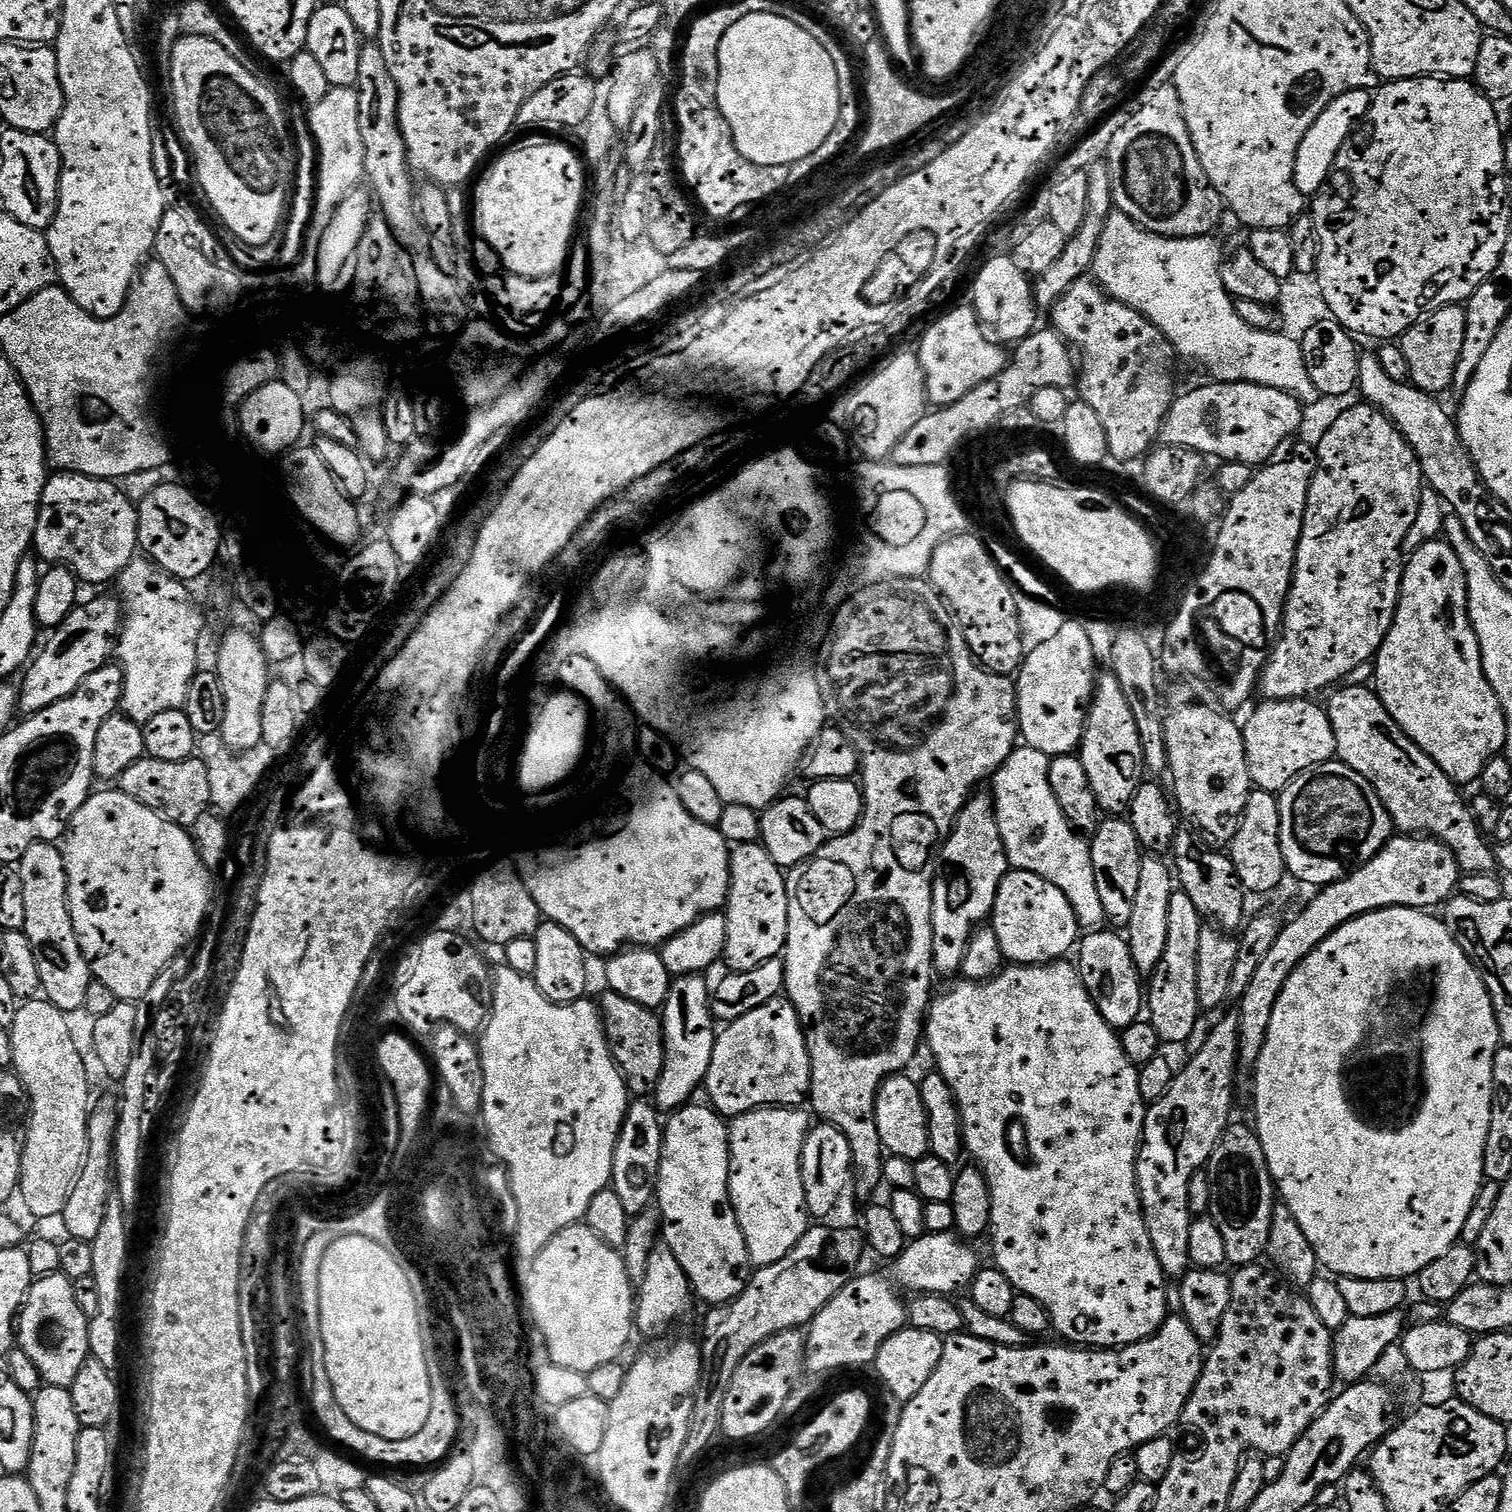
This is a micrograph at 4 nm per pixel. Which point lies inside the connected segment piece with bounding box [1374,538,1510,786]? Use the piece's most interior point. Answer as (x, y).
(1429, 675)

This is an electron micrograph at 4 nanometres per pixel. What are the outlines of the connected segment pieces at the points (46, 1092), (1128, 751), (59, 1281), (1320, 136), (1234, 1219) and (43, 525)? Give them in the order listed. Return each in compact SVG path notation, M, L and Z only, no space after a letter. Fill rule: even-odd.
M26 1000L17 1007L16 1017L10 1029L14 1046L12 1068L28 1092L30 1105L28 1137L22 1158L18 1196L19 1199L24 1199L29 1214L40 1220L48 1220L51 1216L59 1217L63 1213L66 1198L82 1170L84 1156L88 1153L90 1107L87 1102L86 1068L70 1039L64 1015L65 1012L58 1010L58 1006L54 1006L49 1000Z
M1114 674L1103 675L1099 679L1078 755L1082 766L1086 766L1086 775L1090 778L1090 786L1101 809L1108 814L1127 813L1134 794L1138 794L1140 785L1145 783L1146 769L1134 710Z
M63 1274L33 1279L18 1317L18 1347L30 1357L30 1362L34 1362L34 1366L38 1366L38 1374L44 1384L63 1388L71 1388L74 1378L78 1378L78 1370L82 1370L84 1363L90 1359L88 1319L86 1314L82 1314L82 1306L78 1306L78 1298L74 1298L72 1281L67 1280Z
M1355 88L1346 91L1334 100L1319 116L1318 121L1307 131L1299 146L1295 160L1295 185L1306 198L1317 195L1323 188L1338 152L1349 138L1356 122L1371 113L1373 93L1369 89Z
M1229 1123L1207 1163L1212 1181L1208 1216L1218 1226L1222 1242L1226 1242L1228 1264L1243 1266L1257 1263L1267 1253L1272 1209L1278 1203L1278 1192L1268 1173L1260 1135L1255 1127L1236 1123Z
M57 471L55 474L49 475L48 481L45 482L42 490L36 528L32 532L32 544L34 545L35 555L41 561L44 559L45 565L68 568L76 576L77 581L84 583L85 580L88 584L108 584L112 580L113 583L120 573L124 571L124 567L132 563L138 552L138 518L136 517L136 510L137 505L133 501L128 500L126 494L122 494L122 490L111 480L99 480L93 476L83 476L77 472Z

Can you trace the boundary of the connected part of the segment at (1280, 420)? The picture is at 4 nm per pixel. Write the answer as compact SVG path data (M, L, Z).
M1207 383L1201 388L1192 388L1189 392L1181 391L1172 401L1172 408L1164 420L1162 433L1163 443L1167 447L1199 452L1205 458L1217 456L1217 461L1220 462L1263 466L1277 455L1275 452L1304 424L1305 405L1300 397L1293 396L1291 392L1261 384Z

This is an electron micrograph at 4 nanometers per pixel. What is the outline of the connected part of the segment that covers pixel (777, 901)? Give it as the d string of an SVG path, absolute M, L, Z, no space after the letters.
M759 843L746 844L735 849L732 858L732 891L728 895L726 915L728 918L728 942L724 948L723 959L733 973L752 972L771 960L783 957L788 946L788 927L793 897L790 895L790 884L784 881L785 869L779 868L770 858L767 847Z

